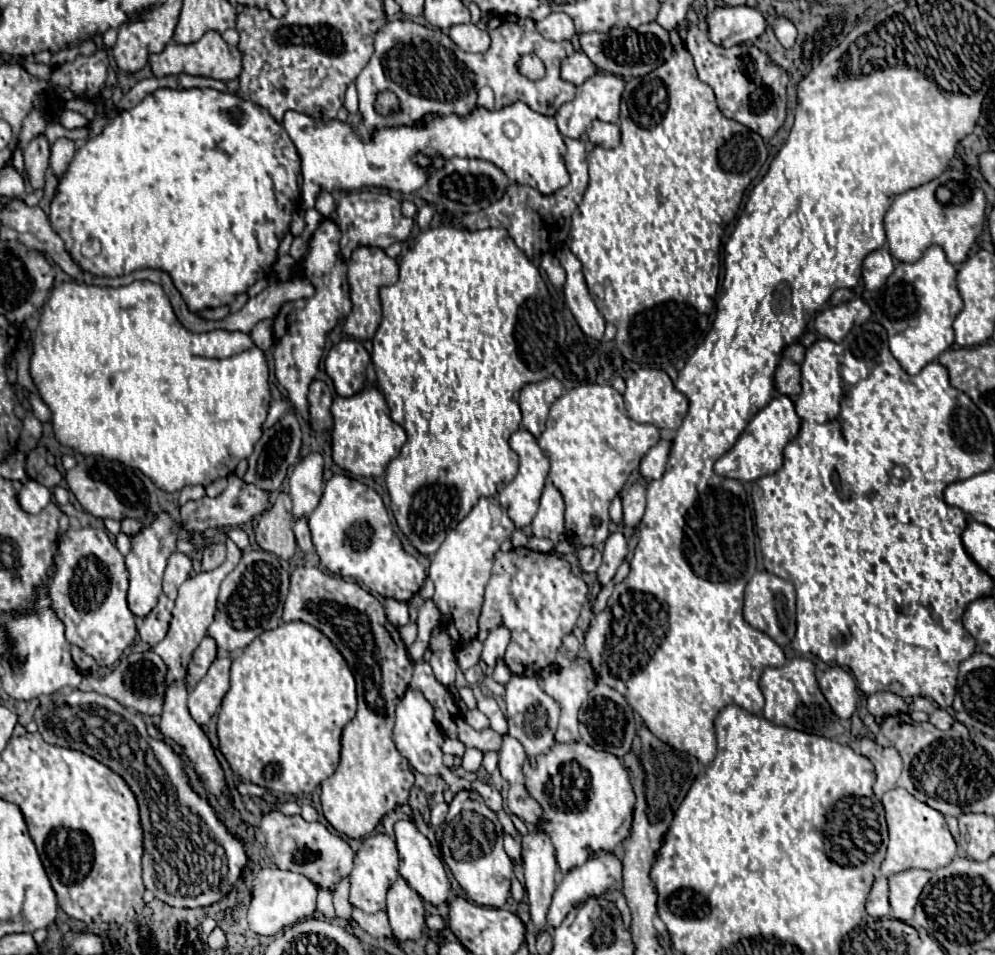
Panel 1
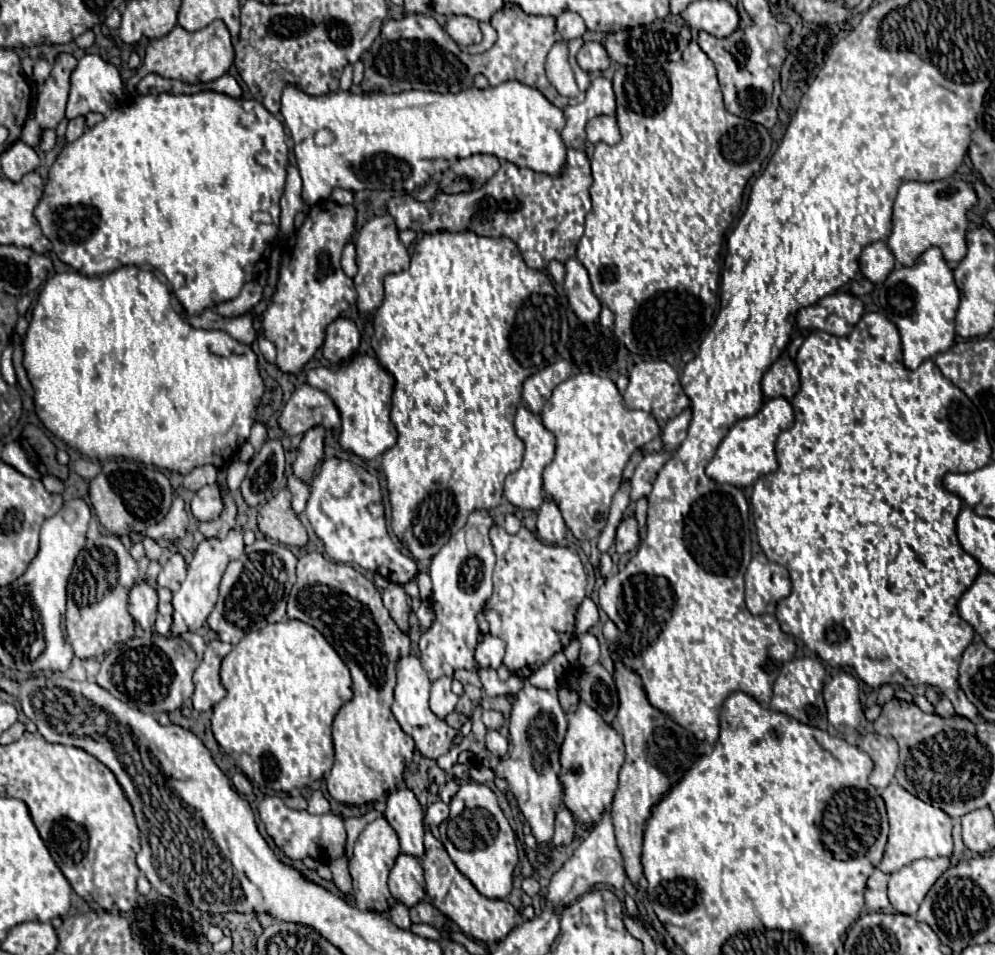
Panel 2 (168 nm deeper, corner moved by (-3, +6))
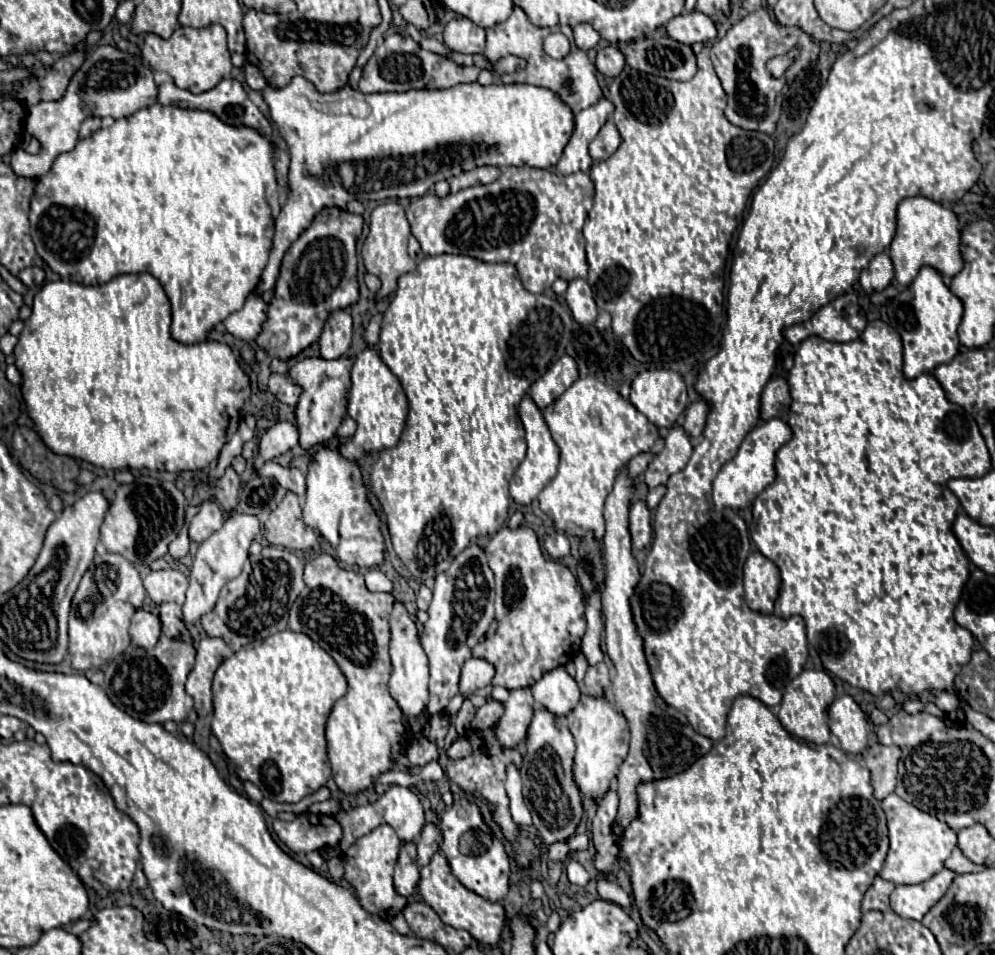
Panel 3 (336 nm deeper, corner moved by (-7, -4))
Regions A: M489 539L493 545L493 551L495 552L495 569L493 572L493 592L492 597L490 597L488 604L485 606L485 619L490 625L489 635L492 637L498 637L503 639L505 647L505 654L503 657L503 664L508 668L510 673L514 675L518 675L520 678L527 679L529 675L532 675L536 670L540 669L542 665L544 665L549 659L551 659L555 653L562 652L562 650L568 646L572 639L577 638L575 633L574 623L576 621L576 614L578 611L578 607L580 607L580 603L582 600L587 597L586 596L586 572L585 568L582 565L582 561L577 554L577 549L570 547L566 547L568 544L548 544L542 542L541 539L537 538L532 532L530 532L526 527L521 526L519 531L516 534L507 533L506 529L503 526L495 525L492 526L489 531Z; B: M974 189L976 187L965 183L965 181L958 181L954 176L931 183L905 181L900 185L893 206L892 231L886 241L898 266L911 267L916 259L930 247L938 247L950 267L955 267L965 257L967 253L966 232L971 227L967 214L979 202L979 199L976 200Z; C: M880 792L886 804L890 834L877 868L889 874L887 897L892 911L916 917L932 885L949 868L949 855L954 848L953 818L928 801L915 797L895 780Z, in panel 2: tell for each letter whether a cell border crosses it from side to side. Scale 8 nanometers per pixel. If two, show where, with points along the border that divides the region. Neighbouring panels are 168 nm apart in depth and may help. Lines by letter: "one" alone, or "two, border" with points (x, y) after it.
A: one
B: one
C: two, border (948, 858), (943, 856), (918, 858), (889, 874)

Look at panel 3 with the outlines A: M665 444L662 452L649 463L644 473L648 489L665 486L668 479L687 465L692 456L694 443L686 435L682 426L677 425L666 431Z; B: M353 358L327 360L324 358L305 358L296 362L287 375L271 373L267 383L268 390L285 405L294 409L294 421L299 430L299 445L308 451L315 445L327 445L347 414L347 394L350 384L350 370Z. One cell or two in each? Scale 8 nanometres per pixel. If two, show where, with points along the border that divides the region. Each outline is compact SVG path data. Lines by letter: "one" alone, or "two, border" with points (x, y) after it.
A: one
B: two, border (286, 376), (294, 380), (302, 389), (293, 408)

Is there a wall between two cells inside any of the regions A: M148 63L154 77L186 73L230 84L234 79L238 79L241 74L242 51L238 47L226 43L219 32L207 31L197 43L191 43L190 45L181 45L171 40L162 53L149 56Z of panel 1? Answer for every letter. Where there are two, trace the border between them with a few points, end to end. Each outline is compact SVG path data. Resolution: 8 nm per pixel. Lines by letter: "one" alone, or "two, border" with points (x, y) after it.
A: one

